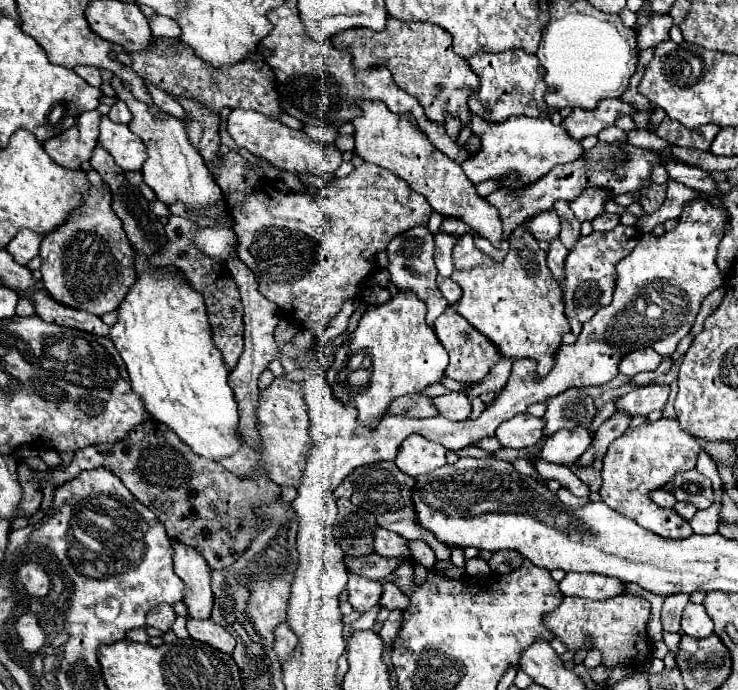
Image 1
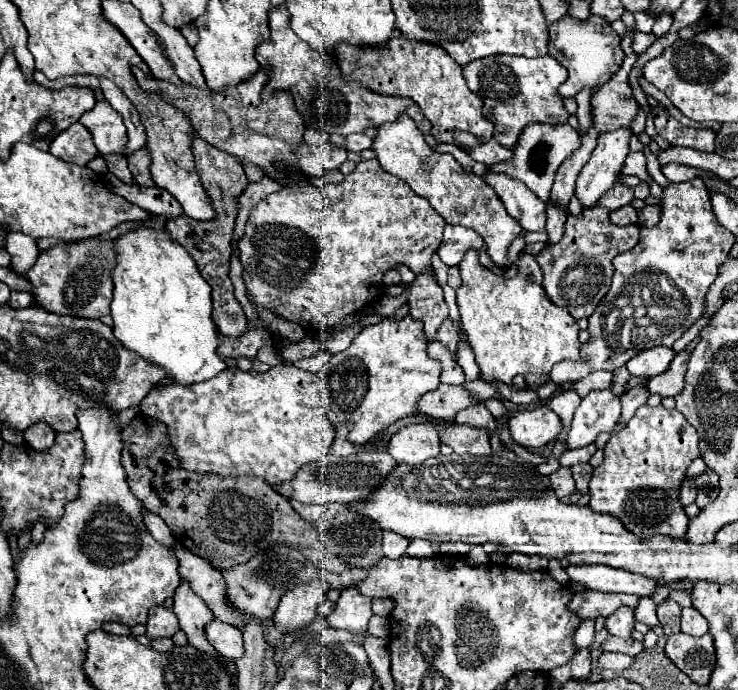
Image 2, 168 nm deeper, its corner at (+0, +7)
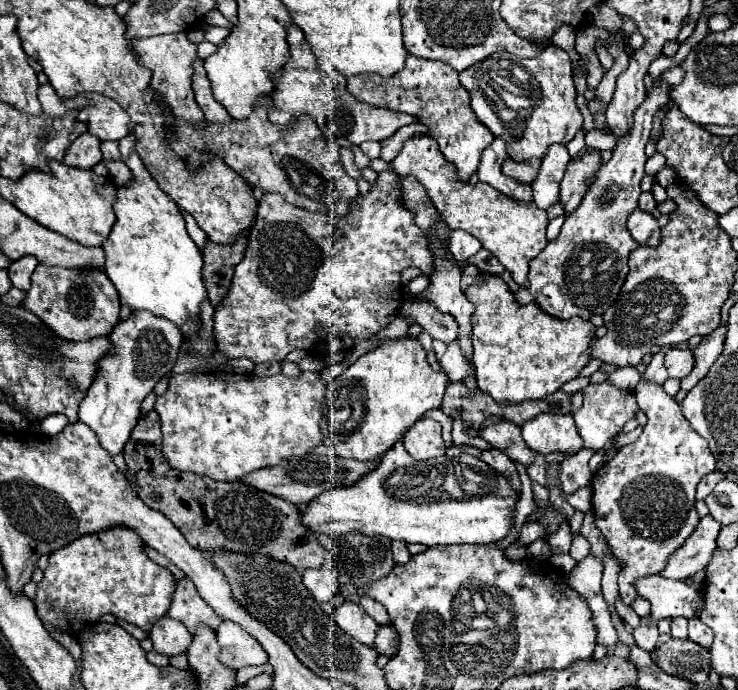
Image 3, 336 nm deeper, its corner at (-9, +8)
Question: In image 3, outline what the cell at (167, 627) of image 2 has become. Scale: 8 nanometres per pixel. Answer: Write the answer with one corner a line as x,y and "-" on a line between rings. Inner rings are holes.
162,616
152,626
150,640
154,642
156,652
166,654
166,656
176,656
176,654
188,650
188,644
192,642
192,636
180,620
174,620
170,616

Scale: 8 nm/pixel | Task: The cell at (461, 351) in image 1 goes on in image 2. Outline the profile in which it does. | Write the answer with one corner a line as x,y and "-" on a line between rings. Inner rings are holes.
447,319
441,329
437,331
437,341
447,345
447,349
455,355
457,351
457,343
459,343
459,335
461,335
461,327
457,323
453,323
451,319

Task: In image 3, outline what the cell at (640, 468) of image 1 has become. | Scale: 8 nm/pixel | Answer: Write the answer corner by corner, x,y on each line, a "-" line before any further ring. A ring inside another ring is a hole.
642,378
634,394
640,410
648,416
644,432
636,442
620,448
592,478
596,526
604,534
614,556
624,564
618,584
620,600
626,606
632,606
636,600
632,580
636,580
636,576
658,574
668,562
668,556
676,552
696,528
700,520
694,506
696,484
704,474
716,468
716,458
712,456
708,442
690,428
680,404
676,404
662,386

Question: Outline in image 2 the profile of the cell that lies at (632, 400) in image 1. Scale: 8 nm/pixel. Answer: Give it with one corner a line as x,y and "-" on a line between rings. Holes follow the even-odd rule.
681,351
675,355
671,367
663,375
655,375
649,379
647,389
649,393
657,393
661,397
675,397
683,389
683,377
687,371
689,351

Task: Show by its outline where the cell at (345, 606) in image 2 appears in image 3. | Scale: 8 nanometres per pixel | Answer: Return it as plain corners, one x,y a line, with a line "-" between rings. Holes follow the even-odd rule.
344,602
336,614
334,614
336,624
356,640
360,640
366,646
374,644
374,636
378,630
378,624
374,618
370,618
364,608
356,602

